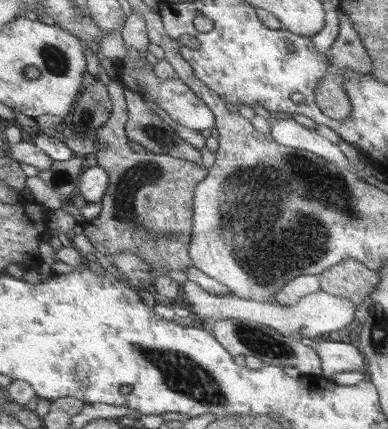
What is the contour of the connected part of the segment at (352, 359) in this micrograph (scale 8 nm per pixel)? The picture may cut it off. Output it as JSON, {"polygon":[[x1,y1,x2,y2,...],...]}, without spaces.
{"polygon":[[317,340,314,346,322,360,321,376,327,379,330,374,337,374,337,372,351,372,351,370,364,372,368,368,365,355,357,350,354,342]]}

